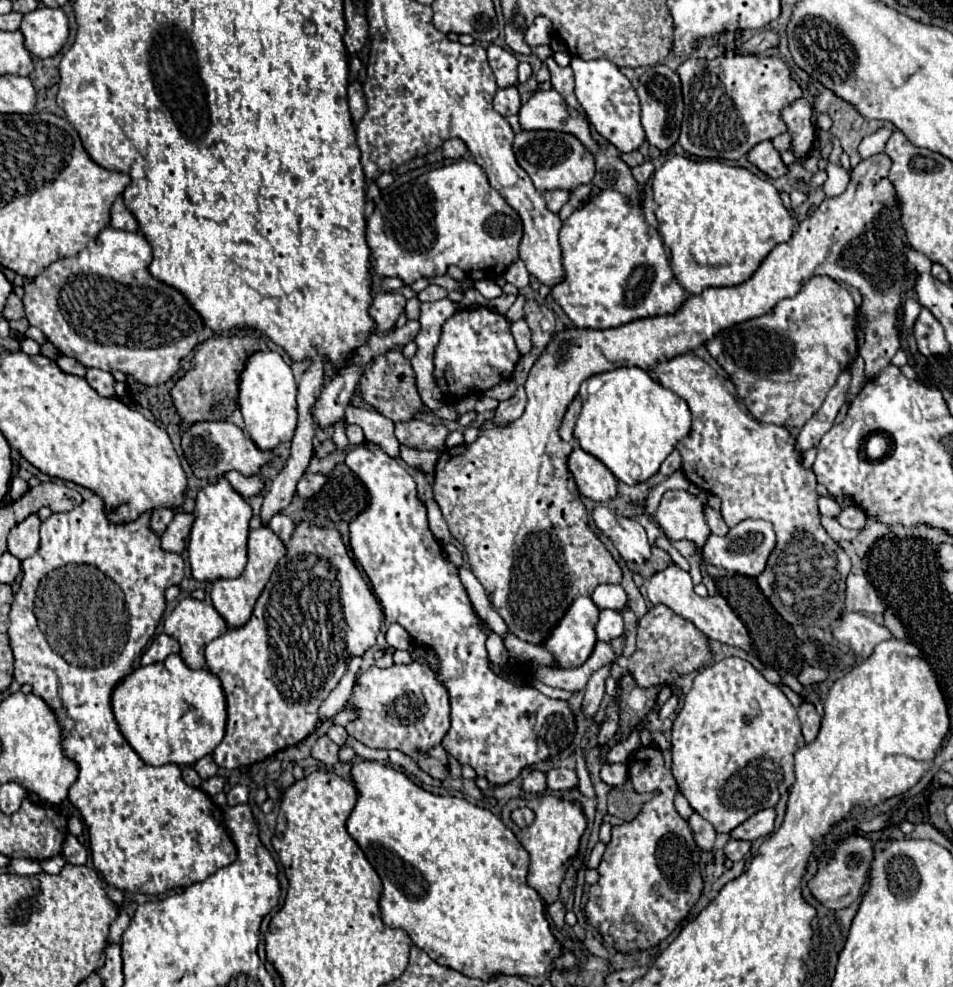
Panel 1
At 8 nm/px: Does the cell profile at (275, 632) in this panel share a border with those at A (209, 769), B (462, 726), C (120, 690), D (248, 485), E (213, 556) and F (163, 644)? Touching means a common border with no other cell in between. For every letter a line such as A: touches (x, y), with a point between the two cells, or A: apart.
A: touches (215, 762)
B: touches (380, 604)
C: touches (225, 702)
D: apart
E: apart
F: apart

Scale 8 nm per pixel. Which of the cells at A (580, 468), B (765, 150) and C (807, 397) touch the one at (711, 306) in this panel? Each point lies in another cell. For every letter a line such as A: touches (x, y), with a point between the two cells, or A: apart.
A: touches (572, 475)
B: apart
C: touches (779, 301)

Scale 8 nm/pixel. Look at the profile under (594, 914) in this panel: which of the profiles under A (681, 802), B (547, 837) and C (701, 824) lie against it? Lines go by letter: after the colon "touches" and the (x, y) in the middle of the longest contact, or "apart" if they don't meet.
A: touches (679, 813)
B: apart
C: touches (693, 834)

